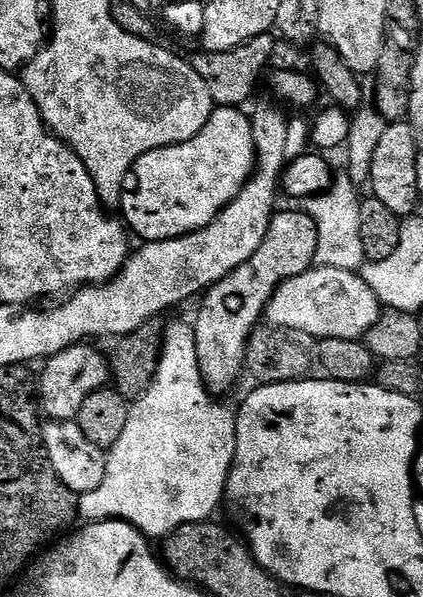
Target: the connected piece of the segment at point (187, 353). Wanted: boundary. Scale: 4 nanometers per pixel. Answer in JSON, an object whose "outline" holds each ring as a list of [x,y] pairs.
{"outline":[[[187,321],[168,323],[165,326],[165,340],[161,343],[161,359],[157,365],[157,373],[153,375],[153,381],[140,398],[136,399],[130,405],[129,415],[127,416],[127,428],[123,428],[123,436],[119,436],[117,443],[107,452],[107,476],[103,476],[103,484],[99,484],[99,488],[95,488],[95,492],[87,492],[80,495],[79,498],[79,514],[86,523],[90,522],[107,522],[116,520],[118,522],[130,522],[135,529],[141,531],[142,534],[150,539],[164,539],[166,536],[178,530],[183,524],[188,522],[203,522],[214,517],[213,514],[220,504],[221,498],[226,497],[225,485],[229,479],[229,470],[233,467],[233,457],[235,456],[235,448],[237,447],[237,416],[234,407],[224,406],[221,400],[218,400],[211,393],[205,384],[205,379],[201,377],[201,369],[199,368],[199,356],[197,355],[197,345],[195,344],[195,336],[193,335],[192,325]]]}

